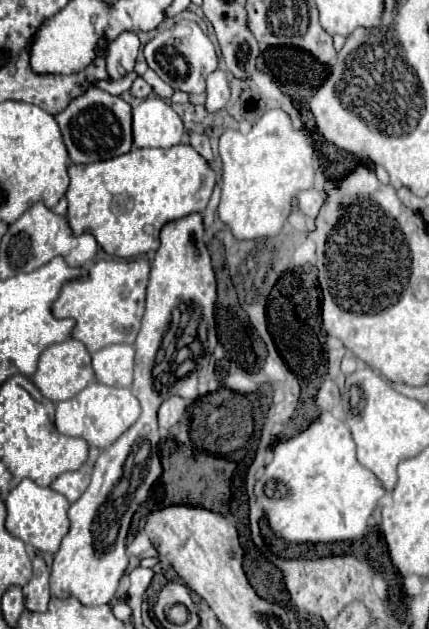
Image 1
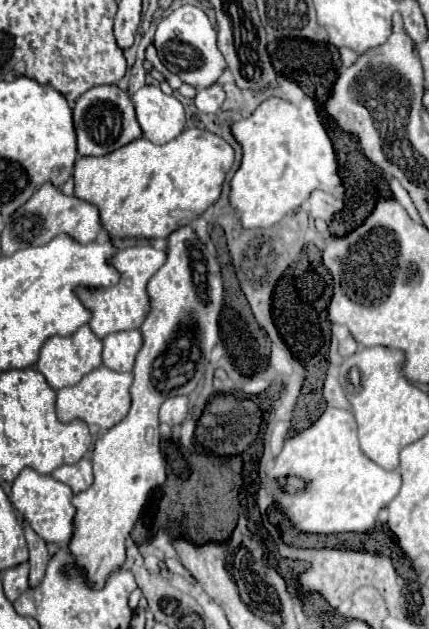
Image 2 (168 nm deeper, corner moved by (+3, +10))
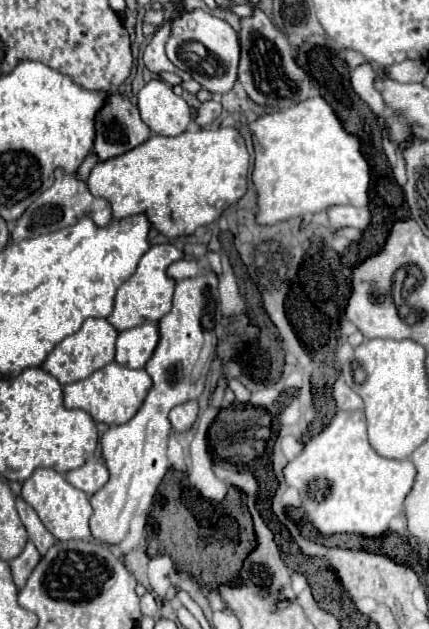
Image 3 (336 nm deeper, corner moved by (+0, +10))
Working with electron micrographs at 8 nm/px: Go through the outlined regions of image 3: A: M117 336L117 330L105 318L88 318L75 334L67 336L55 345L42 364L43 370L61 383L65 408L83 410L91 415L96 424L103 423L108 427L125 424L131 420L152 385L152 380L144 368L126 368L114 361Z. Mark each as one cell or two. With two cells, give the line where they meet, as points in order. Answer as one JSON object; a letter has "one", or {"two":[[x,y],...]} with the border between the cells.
{"A":{"two":[[114,361],[110,361],[82,379],[66,383],[62,386]]}}

